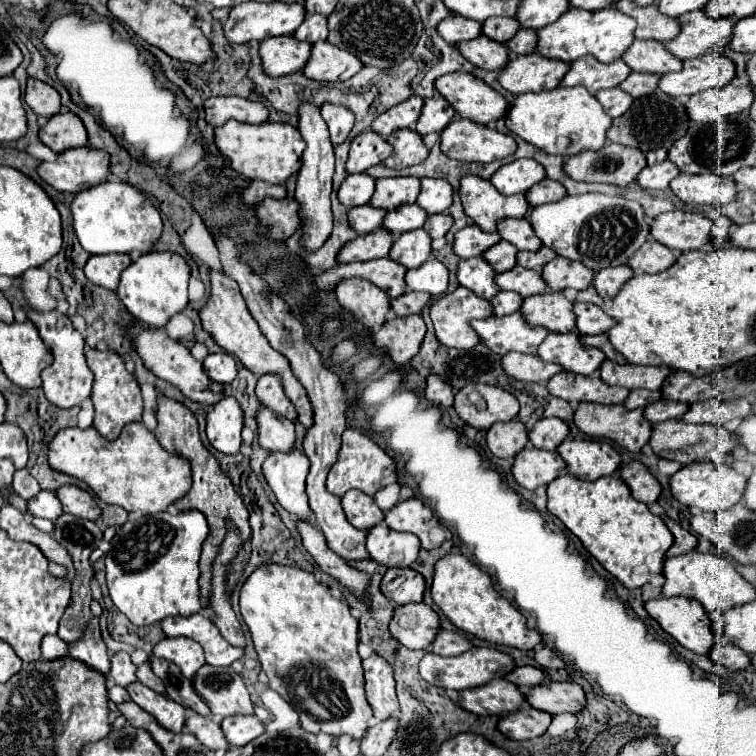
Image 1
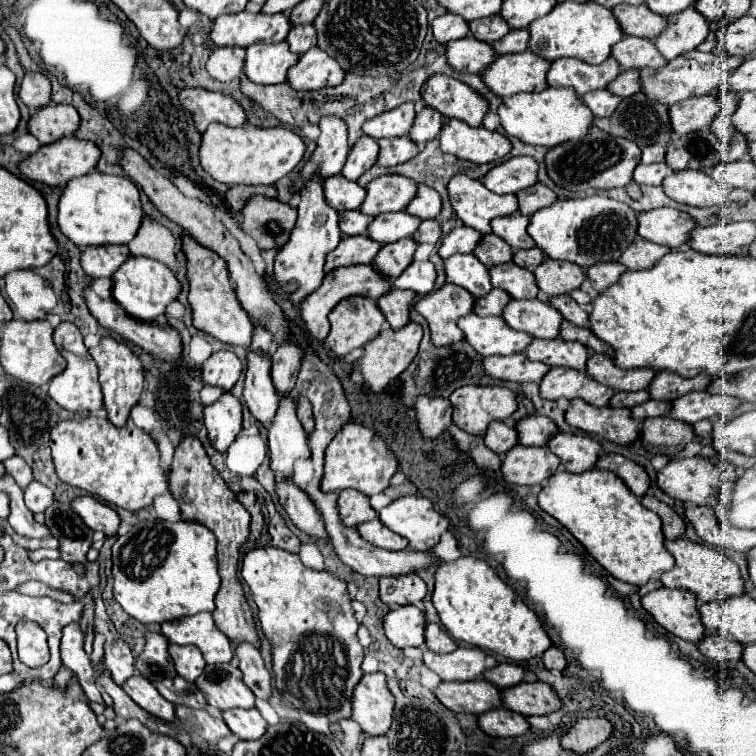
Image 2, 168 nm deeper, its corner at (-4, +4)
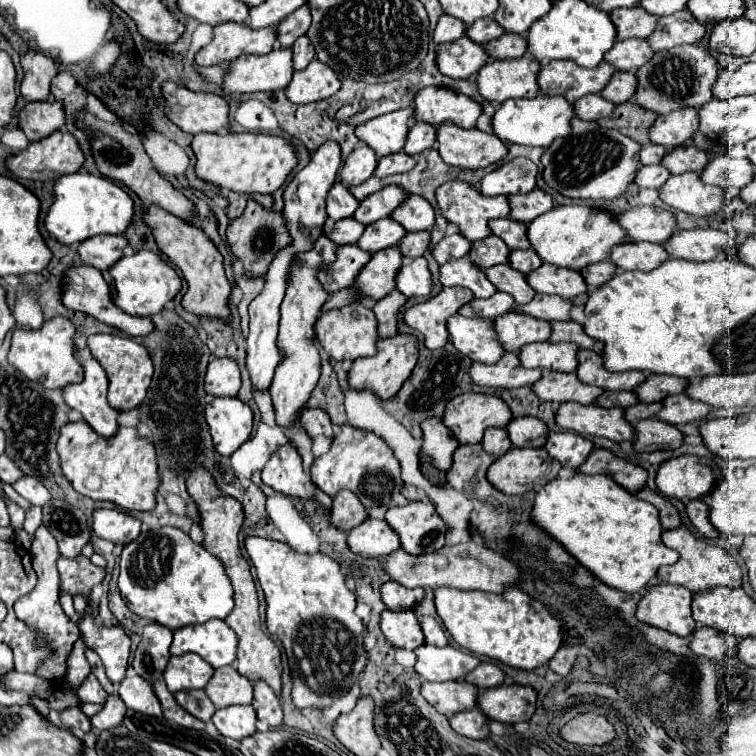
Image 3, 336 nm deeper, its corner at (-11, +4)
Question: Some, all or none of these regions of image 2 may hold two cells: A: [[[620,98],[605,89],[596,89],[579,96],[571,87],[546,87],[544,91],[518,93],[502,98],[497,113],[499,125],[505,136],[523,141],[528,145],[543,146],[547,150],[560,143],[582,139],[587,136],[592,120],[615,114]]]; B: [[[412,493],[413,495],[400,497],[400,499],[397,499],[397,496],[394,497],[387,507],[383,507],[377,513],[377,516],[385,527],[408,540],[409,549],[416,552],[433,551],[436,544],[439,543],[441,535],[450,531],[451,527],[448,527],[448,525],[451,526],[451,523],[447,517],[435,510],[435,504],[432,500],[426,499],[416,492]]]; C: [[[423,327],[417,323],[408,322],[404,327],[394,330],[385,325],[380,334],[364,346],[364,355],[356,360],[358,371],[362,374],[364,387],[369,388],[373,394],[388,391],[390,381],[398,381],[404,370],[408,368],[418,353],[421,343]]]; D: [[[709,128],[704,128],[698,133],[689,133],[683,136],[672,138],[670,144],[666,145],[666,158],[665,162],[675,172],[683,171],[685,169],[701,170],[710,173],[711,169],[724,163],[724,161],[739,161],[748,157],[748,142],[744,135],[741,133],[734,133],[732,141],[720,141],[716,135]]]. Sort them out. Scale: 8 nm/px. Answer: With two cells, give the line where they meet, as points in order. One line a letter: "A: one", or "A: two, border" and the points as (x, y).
A: two, border (580, 96), (579, 99), (595, 117)
B: one
C: one
D: one

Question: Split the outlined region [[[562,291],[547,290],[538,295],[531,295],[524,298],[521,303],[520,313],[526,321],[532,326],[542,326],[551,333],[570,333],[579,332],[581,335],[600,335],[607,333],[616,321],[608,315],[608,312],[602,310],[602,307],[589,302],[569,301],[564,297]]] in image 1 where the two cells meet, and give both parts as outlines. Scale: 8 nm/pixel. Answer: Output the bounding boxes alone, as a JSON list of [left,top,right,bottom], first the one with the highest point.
[[520,290,576,333],[573,302,616,335]]

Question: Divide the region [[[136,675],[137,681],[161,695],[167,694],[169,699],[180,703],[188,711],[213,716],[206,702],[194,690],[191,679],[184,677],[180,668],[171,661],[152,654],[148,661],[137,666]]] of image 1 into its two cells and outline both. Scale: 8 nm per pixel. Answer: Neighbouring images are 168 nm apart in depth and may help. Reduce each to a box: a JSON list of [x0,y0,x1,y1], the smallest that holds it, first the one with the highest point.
[[149,655,213,716],[136,660,166,695]]

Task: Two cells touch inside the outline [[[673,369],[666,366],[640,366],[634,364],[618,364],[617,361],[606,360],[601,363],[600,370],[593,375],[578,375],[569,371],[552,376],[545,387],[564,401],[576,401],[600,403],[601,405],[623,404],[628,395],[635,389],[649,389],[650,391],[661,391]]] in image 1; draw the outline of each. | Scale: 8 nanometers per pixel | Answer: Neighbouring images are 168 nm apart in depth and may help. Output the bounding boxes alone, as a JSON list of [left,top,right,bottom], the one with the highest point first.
[[598,360,673,392],[545,370,631,405]]

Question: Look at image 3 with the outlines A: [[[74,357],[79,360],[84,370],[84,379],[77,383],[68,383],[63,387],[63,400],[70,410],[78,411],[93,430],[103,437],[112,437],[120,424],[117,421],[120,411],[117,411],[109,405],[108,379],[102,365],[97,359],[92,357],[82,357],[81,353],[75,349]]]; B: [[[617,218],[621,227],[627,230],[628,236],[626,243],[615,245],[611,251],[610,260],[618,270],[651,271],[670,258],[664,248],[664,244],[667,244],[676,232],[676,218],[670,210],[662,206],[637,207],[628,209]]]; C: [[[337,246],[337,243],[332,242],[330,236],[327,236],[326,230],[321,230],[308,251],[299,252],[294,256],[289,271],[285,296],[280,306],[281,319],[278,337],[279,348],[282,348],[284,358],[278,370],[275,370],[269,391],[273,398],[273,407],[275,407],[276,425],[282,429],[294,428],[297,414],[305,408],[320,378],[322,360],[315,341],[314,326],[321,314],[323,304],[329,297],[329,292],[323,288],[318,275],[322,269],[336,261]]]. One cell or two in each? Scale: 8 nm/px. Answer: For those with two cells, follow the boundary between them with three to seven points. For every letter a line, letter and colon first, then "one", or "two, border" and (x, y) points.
A: one
B: two, border (628, 239), (633, 241), (646, 240), (663, 245)
C: one

